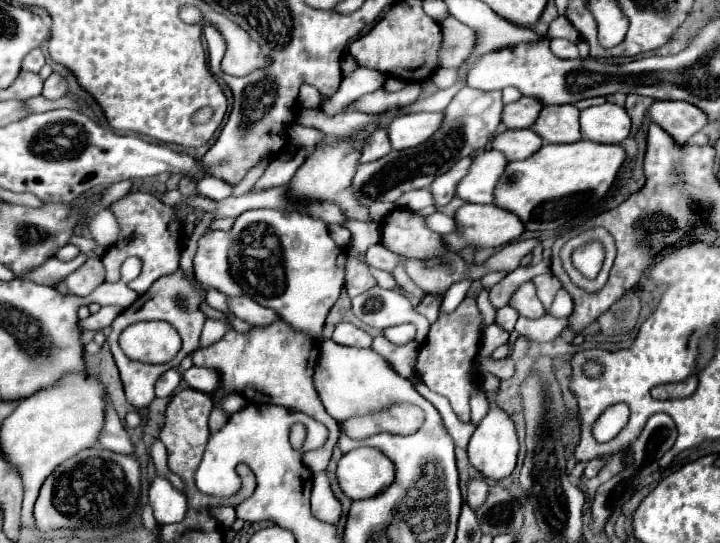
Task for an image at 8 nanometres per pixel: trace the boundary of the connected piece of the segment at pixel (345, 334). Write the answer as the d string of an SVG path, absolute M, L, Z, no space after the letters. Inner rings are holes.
M340 322L332 334L332 340L342 346L356 346L356 348L370 348L372 336L350 322Z

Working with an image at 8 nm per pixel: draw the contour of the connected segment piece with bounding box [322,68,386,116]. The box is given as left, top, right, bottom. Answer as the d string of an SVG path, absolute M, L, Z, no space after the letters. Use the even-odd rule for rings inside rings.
M366 68L354 70L350 76L346 76L342 80L340 88L336 90L336 94L332 94L328 98L328 102L322 106L322 112L326 116L344 112L352 102L356 102L364 94L370 94L370 92L378 90L384 84L384 80L386 80L386 76L380 74L380 72L366 70Z

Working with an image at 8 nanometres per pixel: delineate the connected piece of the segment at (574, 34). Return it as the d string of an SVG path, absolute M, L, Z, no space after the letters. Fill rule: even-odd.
M558 16L550 24L550 30L548 30L548 40L552 40L552 38L566 38L570 42L578 42L578 30L568 22L568 18Z

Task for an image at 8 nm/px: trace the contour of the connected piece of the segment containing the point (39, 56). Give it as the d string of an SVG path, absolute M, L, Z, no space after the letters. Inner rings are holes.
M36 48L36 50L32 50L26 58L24 58L24 62L22 62L22 70L32 70L32 72L38 72L42 66L44 66L44 54L42 54L42 50L40 48Z

